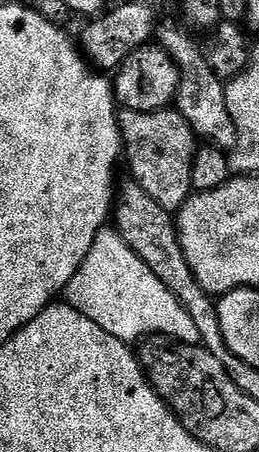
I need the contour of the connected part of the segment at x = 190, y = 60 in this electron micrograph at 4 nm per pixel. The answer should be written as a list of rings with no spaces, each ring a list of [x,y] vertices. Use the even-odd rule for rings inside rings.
[[[160,25],[157,30],[158,45],[162,46],[165,52],[169,52],[179,69],[179,91],[173,103],[174,109],[178,110],[181,116],[185,116],[187,123],[204,143],[229,152],[237,144],[237,128],[225,104],[227,87],[224,79],[213,72],[204,47],[195,43],[196,35],[188,32],[182,25],[179,26]]]

